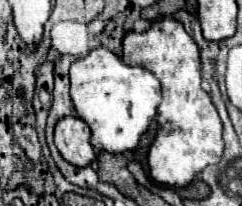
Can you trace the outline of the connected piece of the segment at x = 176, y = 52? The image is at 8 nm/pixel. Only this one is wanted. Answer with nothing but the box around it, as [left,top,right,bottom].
[121,19,223,187]

